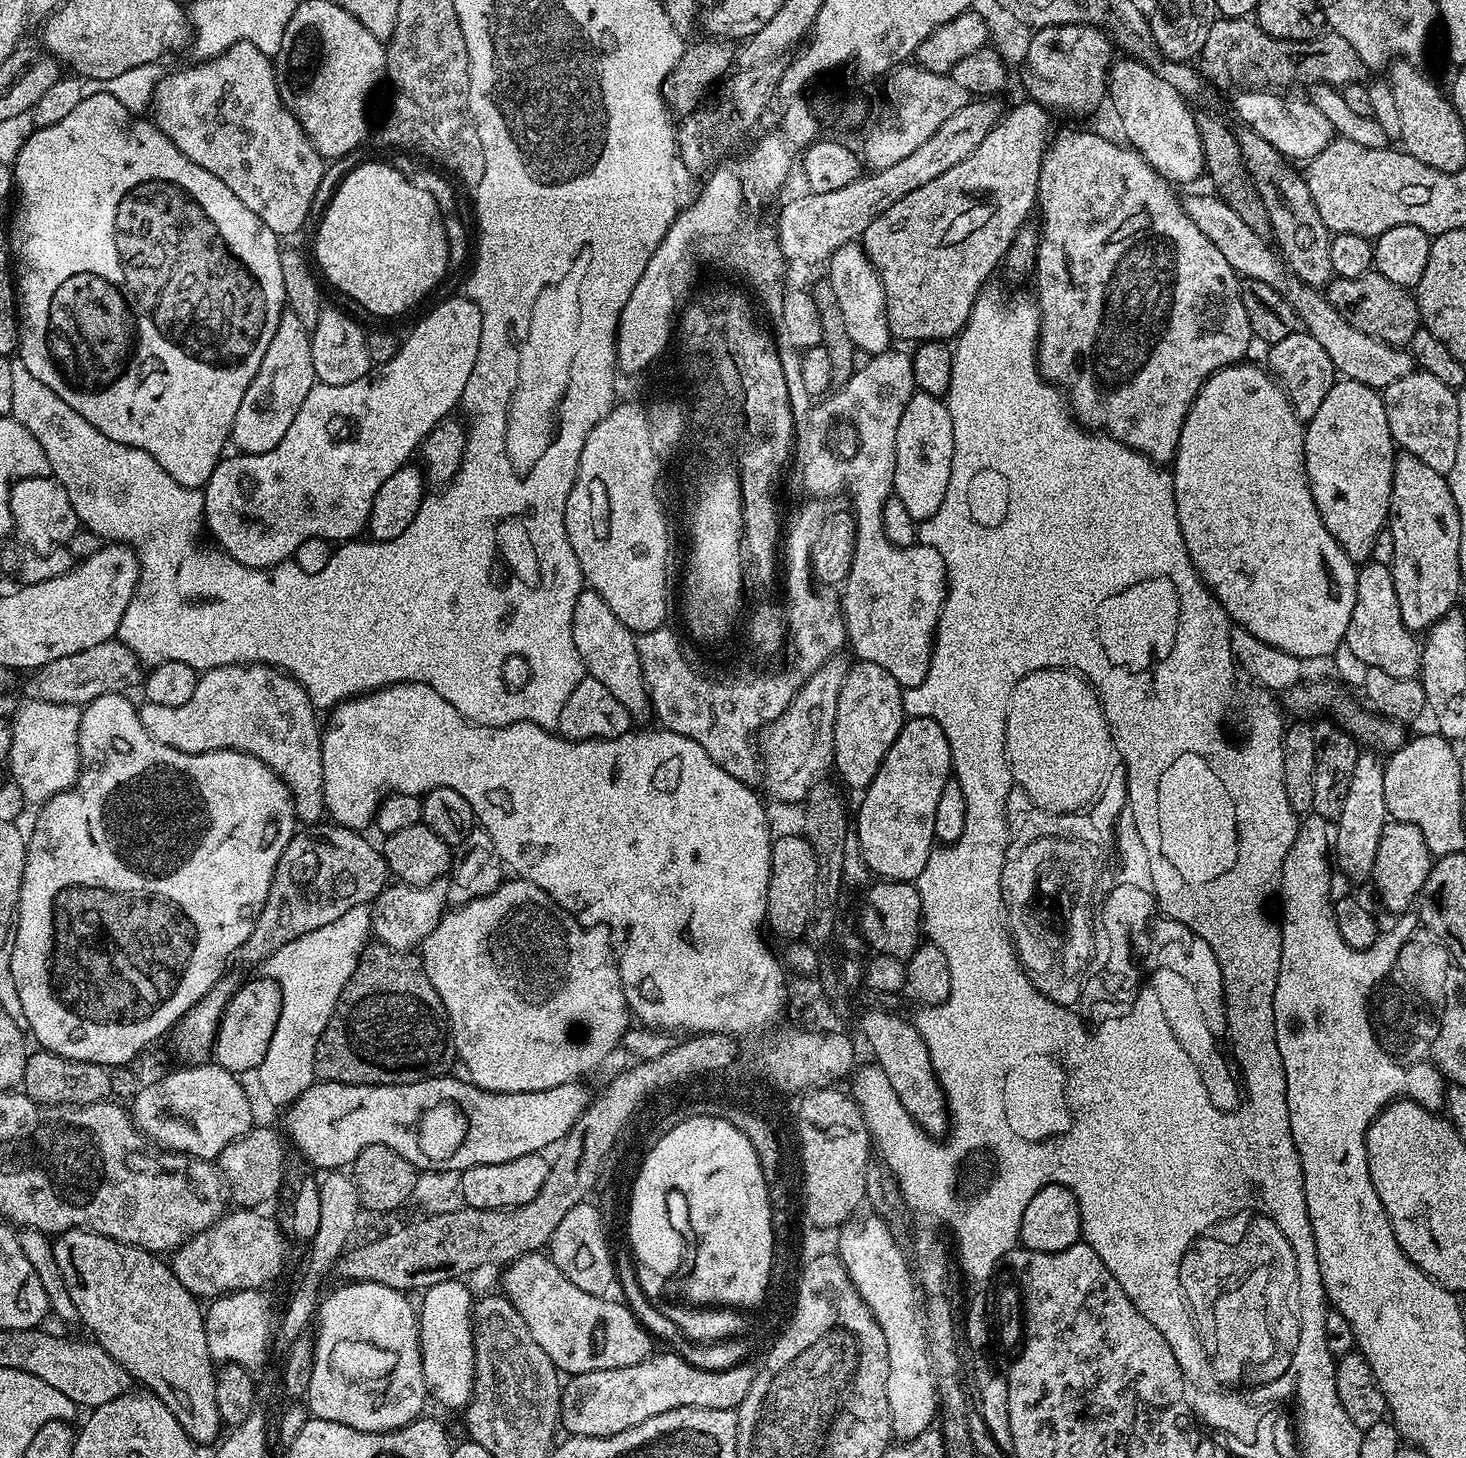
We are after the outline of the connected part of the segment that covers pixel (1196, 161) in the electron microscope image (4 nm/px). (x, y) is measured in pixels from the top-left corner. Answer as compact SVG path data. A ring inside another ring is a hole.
M1121 59L1111 65L1106 92L1120 119L1120 128L1125 136L1123 139L1140 153L1155 172L1169 182L1188 184L1199 176L1203 177L1206 172L1204 147L1196 125L1197 113L1179 96L1177 90L1158 78L1142 62Z

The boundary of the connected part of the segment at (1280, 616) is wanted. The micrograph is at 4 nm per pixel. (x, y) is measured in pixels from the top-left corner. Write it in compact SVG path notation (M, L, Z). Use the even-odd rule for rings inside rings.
M1241 362L1231 364L1229 368L1219 368L1198 390L1186 414L1186 422L1182 422L1182 434L1178 438L1178 451L1176 451L1174 467L1171 469L1172 489L1178 510L1178 526L1182 530L1186 550L1190 554L1197 574L1206 587L1216 595L1233 625L1250 630L1254 638L1262 638L1262 642L1278 650L1286 650L1286 654L1294 654L1302 662L1309 662L1308 660L1316 660L1319 656L1330 655L1336 647L1344 644L1344 635L1350 626L1350 614L1354 614L1358 568L1352 563L1346 550L1342 550L1342 546L1334 542L1330 530L1326 530L1318 514L1318 506L1314 506L1314 494L1310 494L1304 461L1305 425L1294 414L1288 395L1275 379L1263 367L1260 369L1258 365L1248 363Z

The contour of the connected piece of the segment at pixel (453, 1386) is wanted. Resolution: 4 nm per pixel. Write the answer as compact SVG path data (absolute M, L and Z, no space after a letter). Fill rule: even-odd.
M464 1282L436 1284L423 1293L424 1301L418 1304L420 1325L420 1353L422 1354L422 1374L426 1378L428 1395L433 1401L448 1408L467 1409L472 1399L472 1387L476 1381L474 1366L474 1342L472 1341L472 1305L474 1295ZM460 1315L464 1332L432 1332L435 1328L448 1328Z

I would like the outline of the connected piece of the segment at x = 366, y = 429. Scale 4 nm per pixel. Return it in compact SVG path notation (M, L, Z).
M467 295L452 296L449 300L441 302L437 308L432 308L416 325L412 328L412 333L403 337L398 354L390 358L390 362L378 364L371 372L367 372L358 382L346 382L346 386L330 386L317 382L306 394L306 402L302 402L302 407L298 409L298 414L294 414L294 422L290 422L290 430L286 430L286 438L274 446L274 450L266 450L266 454L229 455L221 459L216 465L214 474L210 474L208 483L204 485L204 523L203 527L208 528L208 532L213 536L220 551L225 552L230 558L234 558L242 566L247 568L273 568L275 564L282 564L291 561L295 557L298 546L306 542L306 538L322 538L329 542L347 542L359 537L365 531L368 516L372 513L372 503L374 494L378 494L378 486L386 482L398 469L404 467L413 459L412 451L419 449L423 445L426 437L432 429L442 420L447 420L453 415L452 412L458 408L462 394L466 390L466 382L470 382L470 370L474 370L474 358L478 358L478 346L482 338L482 314L480 308Z

